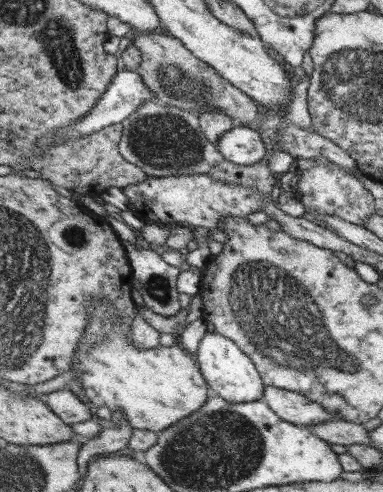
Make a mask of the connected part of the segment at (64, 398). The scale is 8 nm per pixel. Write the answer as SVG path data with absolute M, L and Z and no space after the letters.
M69 388L47 393L44 399L67 424L87 422L95 418L87 403L79 400L77 394L75 395Z

